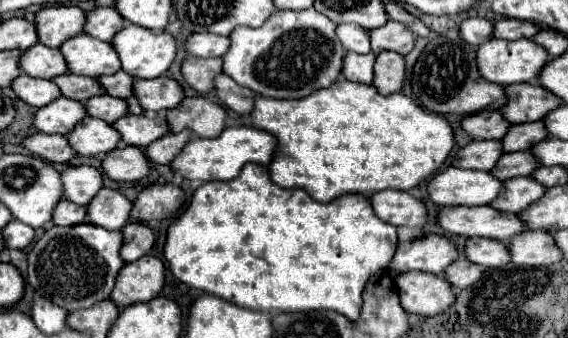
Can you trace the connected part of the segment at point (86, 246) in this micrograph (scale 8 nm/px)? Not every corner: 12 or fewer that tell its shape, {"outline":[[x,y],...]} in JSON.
{"outline":[[49,227],[27,279],[63,309],[109,299],[121,231]]}

